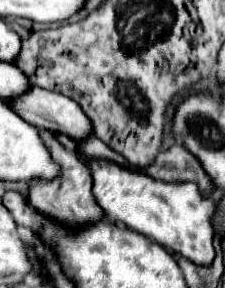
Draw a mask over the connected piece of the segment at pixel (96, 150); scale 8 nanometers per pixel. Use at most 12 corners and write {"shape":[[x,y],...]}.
{"shape":[[87,139],[79,145],[79,151],[89,157],[113,159],[121,165],[121,159],[115,151],[109,151],[101,139]]}

